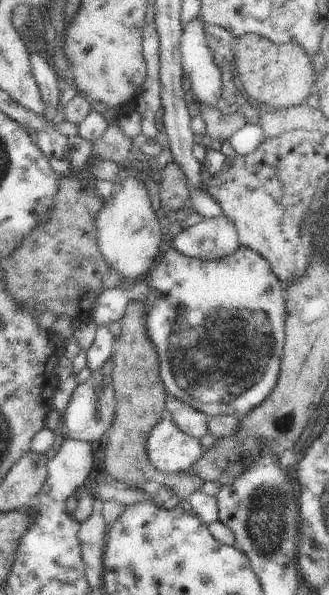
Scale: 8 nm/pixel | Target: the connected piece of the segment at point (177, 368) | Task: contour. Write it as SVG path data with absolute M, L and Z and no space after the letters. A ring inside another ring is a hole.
M242 246L234 257L220 261L205 261L190 257L177 248L166 247L160 265L146 279L126 286L126 289L106 290L93 305L93 321L100 327L123 320L134 301L148 305L148 333L158 347L161 375L170 396L206 413L209 418L237 416L244 420L256 407L268 401L278 382L284 346L284 303L286 283L278 281L272 263L250 247Z

